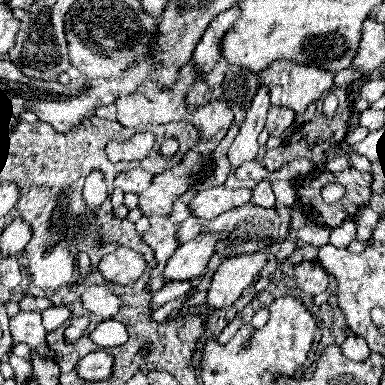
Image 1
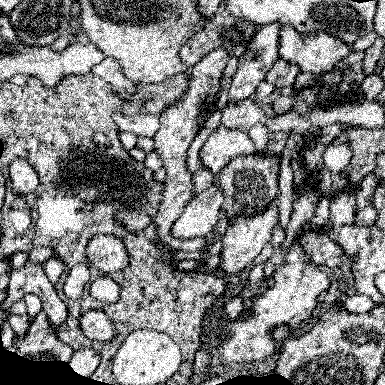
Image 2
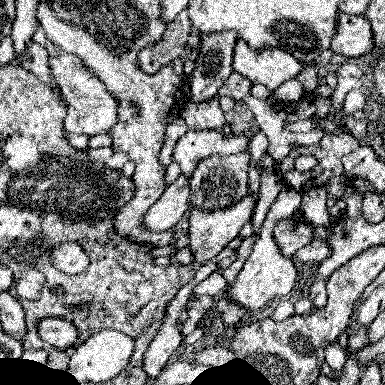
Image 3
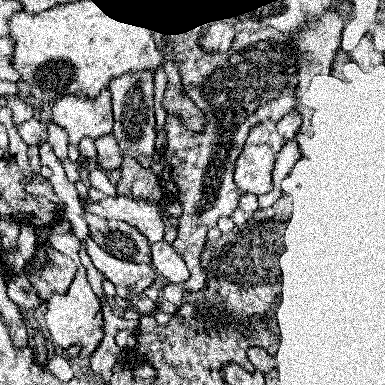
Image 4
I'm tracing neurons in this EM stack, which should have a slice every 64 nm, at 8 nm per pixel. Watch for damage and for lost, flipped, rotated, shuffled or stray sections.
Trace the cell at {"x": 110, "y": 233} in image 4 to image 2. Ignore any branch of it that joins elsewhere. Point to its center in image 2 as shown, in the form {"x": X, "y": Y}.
{"x": 242, "y": 188}

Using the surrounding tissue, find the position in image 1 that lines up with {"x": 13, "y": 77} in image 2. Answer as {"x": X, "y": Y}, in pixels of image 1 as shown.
{"x": 28, "y": 117}

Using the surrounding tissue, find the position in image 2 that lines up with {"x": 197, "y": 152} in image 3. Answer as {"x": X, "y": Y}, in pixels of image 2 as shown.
{"x": 230, "y": 148}

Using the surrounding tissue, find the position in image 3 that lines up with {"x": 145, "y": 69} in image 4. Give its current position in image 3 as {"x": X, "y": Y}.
{"x": 208, "y": 17}

